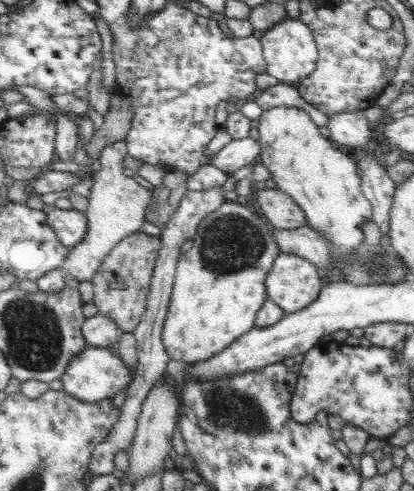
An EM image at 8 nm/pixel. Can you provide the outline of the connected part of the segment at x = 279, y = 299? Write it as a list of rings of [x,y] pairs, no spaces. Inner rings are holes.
[[[281,252],[265,277],[267,298],[284,313],[294,313],[309,306],[323,286],[321,273],[311,262]]]

